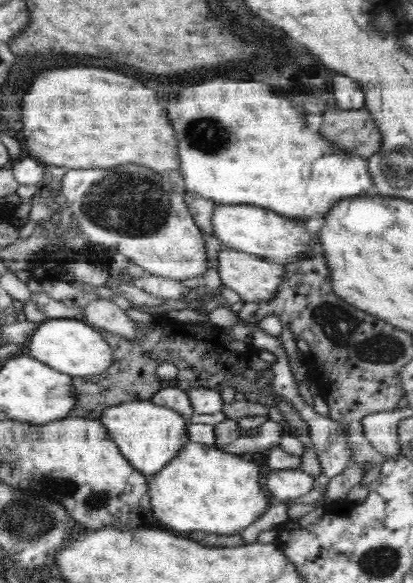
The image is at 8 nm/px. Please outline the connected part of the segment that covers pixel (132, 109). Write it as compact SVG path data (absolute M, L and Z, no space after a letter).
M71 66L71 68L57 68L57 70L43 70L41 74L37 74L37 78L33 78L33 82L29 84L29 90L23 96L23 106L21 106L21 130L17 135L22 140L23 150L26 156L36 158L45 165L66 166L69 169L87 169L87 168L115 168L119 164L141 164L141 166L149 166L161 174L170 174L172 170L180 170L180 155L177 152L177 142L173 138L173 128L165 116L165 110L159 106L157 96L153 90L145 88L143 84L139 84L137 80L119 74L115 70L107 70L107 68L97 68L97 66Z

